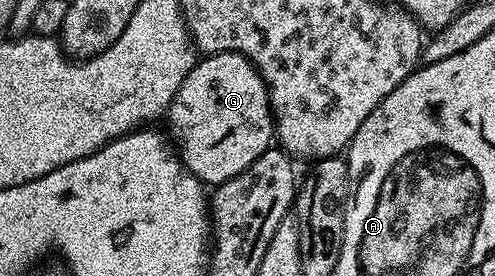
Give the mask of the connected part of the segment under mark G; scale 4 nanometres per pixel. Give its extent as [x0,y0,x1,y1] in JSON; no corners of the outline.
[164,51,276,185]

